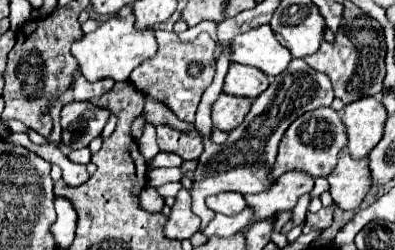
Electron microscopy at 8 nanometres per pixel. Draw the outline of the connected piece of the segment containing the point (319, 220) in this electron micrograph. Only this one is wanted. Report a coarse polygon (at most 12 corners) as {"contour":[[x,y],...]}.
{"contour":[[335,203],[307,215],[303,233],[323,233],[333,223]]}

